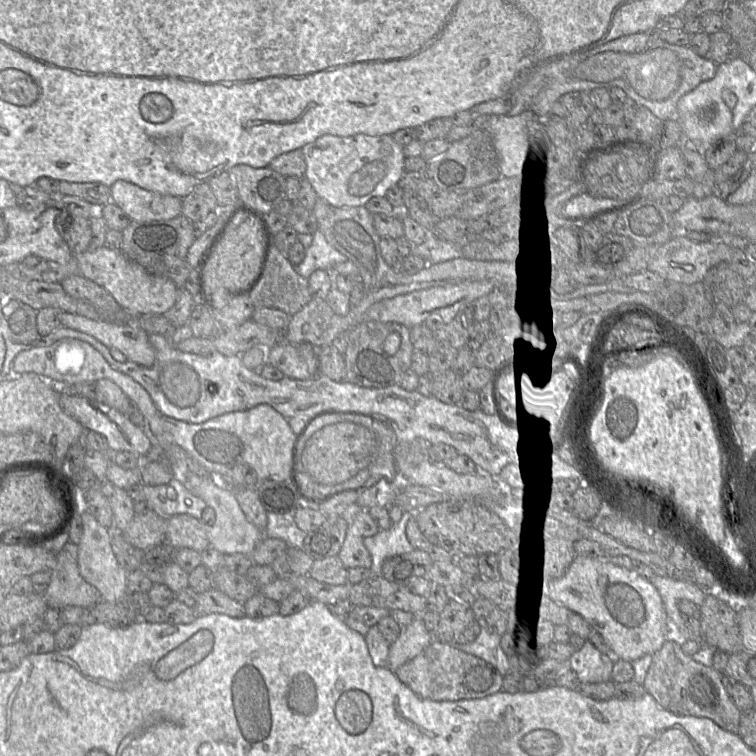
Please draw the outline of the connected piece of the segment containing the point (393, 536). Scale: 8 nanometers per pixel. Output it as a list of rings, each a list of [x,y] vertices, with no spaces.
[[[404,512],[401,520],[390,529],[379,530],[376,535],[364,538],[364,545],[372,558],[370,570],[374,575],[381,575],[387,558],[414,550],[406,535],[407,524],[411,518],[416,519],[416,512]]]

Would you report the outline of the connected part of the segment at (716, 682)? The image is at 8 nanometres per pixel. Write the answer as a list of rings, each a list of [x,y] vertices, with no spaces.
[[[666,640],[661,649],[653,654],[643,686],[665,710],[678,715],[707,718],[725,731],[738,733],[741,711],[727,693],[723,676],[713,667],[706,667],[686,655],[681,645],[673,640]]]

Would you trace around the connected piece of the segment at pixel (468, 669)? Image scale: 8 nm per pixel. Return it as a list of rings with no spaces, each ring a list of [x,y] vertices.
[[[434,640],[420,654],[393,673],[417,696],[433,701],[481,699],[502,690],[503,676],[491,664],[456,648],[459,644]]]

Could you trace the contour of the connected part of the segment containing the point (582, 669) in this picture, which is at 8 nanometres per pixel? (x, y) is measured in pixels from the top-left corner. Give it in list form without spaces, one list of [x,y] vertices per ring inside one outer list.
[[[588,639],[568,660],[568,667],[576,672],[581,683],[600,683],[611,680],[615,657],[600,652]]]

